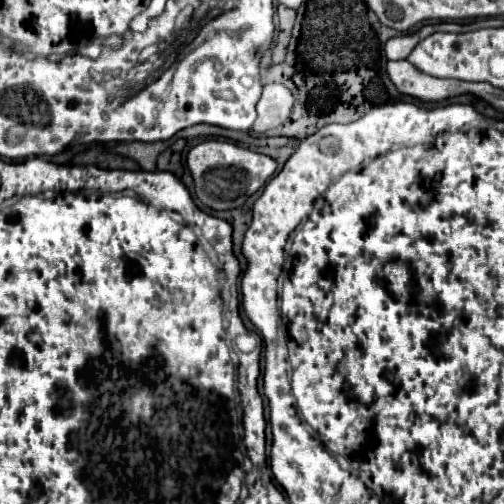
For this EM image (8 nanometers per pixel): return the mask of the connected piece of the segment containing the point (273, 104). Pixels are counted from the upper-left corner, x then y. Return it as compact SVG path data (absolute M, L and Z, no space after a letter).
M266 84L262 98L256 106L258 118L252 126L254 132L266 132L280 124L284 124L292 112L294 106L294 94L284 84Z

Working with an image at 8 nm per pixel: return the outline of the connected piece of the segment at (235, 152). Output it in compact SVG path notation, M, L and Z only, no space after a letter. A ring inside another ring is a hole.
M208 138L188 152L188 168L194 178L198 200L214 210L232 210L246 202L268 178L276 172L276 162L270 156L252 152L250 148L232 144L227 140Z

